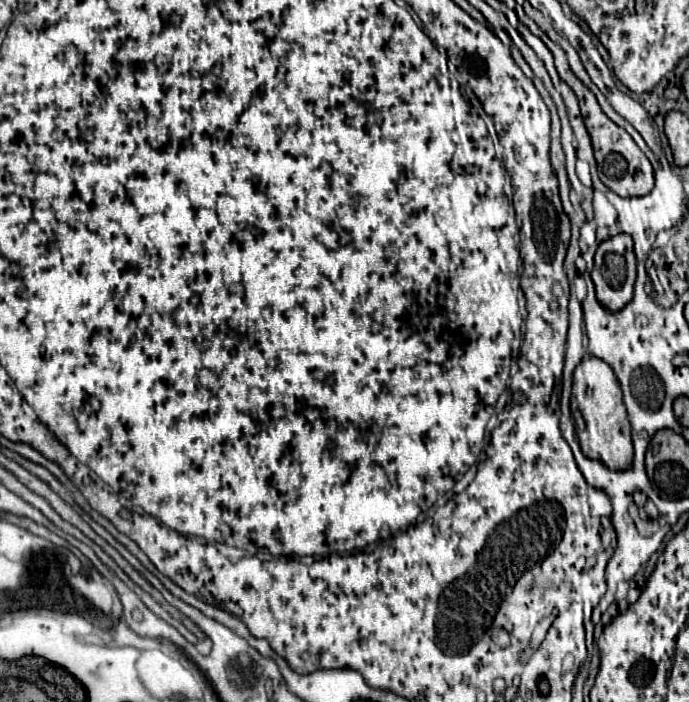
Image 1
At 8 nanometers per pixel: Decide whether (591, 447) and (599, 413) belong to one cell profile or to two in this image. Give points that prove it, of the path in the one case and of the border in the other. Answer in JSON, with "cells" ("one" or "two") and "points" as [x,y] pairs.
{"cells":"one","points":[[599,438]]}

